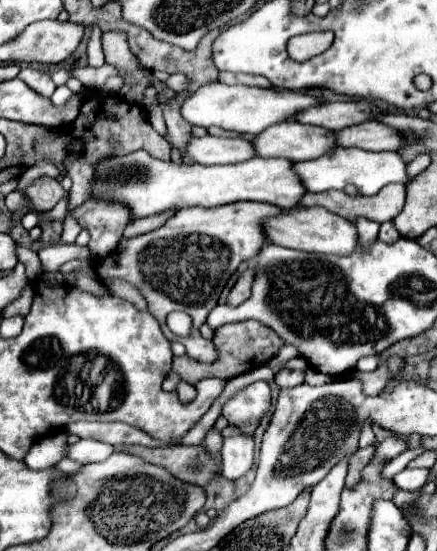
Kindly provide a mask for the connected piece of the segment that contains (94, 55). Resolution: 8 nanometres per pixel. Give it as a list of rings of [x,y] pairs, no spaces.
[[[95,22],[95,24],[91,26],[91,38],[89,38],[89,44],[87,44],[89,64],[105,64],[103,50],[101,50],[101,34],[103,34],[103,30],[101,30],[99,24]]]

